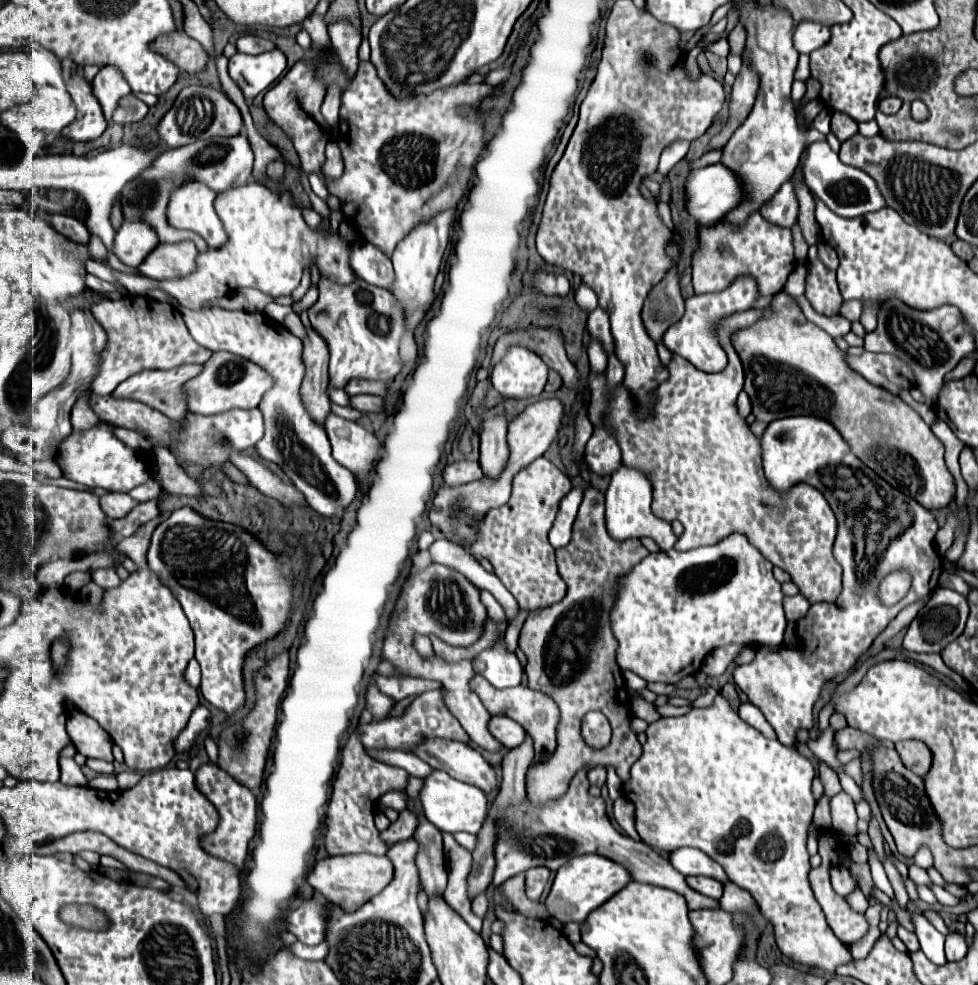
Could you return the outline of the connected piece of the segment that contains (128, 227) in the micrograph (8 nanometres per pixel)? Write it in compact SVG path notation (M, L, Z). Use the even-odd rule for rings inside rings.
M124 222L114 236L112 252L122 264L136 268L156 246L156 234L152 234L150 226L144 226L144 222Z

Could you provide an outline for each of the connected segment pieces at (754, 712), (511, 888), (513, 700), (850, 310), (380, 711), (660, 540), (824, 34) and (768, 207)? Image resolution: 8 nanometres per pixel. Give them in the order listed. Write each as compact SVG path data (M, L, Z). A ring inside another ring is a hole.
M744 702L740 706L740 718L744 722L748 722L752 728L756 728L758 732L762 732L766 738L776 738L776 732L772 730L772 726L764 720L764 714L750 702Z
M518 874L518 876L510 878L510 880L506 880L502 884L502 892L510 900L510 904L514 908L518 908L522 914L528 914L528 916L538 914L538 918L544 918L544 914L546 914L544 904L528 900L528 896L524 892L524 874Z
M478 674L472 680L472 690L478 694L478 698L482 700L482 704L486 706L486 710L490 710L490 714L504 714L512 720L516 720L534 740L534 750L536 752L548 752L552 754L556 750L556 726L558 726L558 706L546 696L540 694L536 690L530 690L528 686L520 684L516 688L504 688L498 690L494 688L488 680L480 678Z
M848 300L848 302L844 302L842 308L840 308L840 314L842 314L844 318L848 318L850 322L860 320L860 314L862 314L862 302L860 302L860 300Z
M370 682L370 686L368 686L366 704L368 704L368 708L372 710L374 720L382 720L382 718L386 718L386 716L388 716L388 712L394 708L394 702L392 702L392 700L388 700L388 696L380 694L380 692L378 692L378 688L376 688L372 682Z
M620 466L620 470L616 470L616 474L612 474L612 482L606 490L606 528L608 528L608 534L614 540L628 540L628 538L648 536L660 546L660 550L674 548L678 538L672 534L672 528L670 528L668 522L664 522L664 520L660 520L652 514L650 502L652 502L652 484L650 484L650 480L638 470Z
M800 22L794 32L794 46L800 54L810 54L830 39L830 28L815 22Z
M786 182L780 192L776 192L776 196L760 208L760 214L776 226L792 228L798 218L798 200L794 196L792 182Z

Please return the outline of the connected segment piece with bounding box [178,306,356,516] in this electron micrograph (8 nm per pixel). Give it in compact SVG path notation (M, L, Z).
M220 306L206 310L178 310L188 326L188 332L200 346L208 350L232 352L240 358L256 362L272 376L274 388L270 388L258 404L258 410L264 416L264 436L254 446L258 456L278 464L316 512L324 516L338 516L342 510L346 510L356 496L356 480L350 470L332 458L324 426L312 420L302 402L300 384L306 370L302 362L302 340L292 336L280 324L276 330L276 324L260 312L224 310Z

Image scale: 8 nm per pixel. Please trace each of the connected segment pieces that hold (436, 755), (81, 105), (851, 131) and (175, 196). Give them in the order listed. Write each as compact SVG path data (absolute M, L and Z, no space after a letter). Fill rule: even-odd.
M428 738L412 750L418 758L430 764L434 770L444 770L452 778L478 786L486 794L496 790L494 768L482 758L482 754L464 742Z
M78 70L76 74L66 78L68 94L72 98L72 104L76 108L76 118L72 124L68 124L62 130L62 136L74 140L74 142L90 142L96 140L104 130L106 130L106 120L102 116L102 110L92 94L90 82L84 80L82 72Z
M834 112L832 114L832 132L836 134L836 138L840 142L844 142L858 132L858 124L850 116L846 116L842 112Z
M194 182L178 186L172 192L172 202L168 204L170 226L200 234L210 248L222 246L226 242L226 234L216 218L214 198L216 192L208 190L208 186Z

